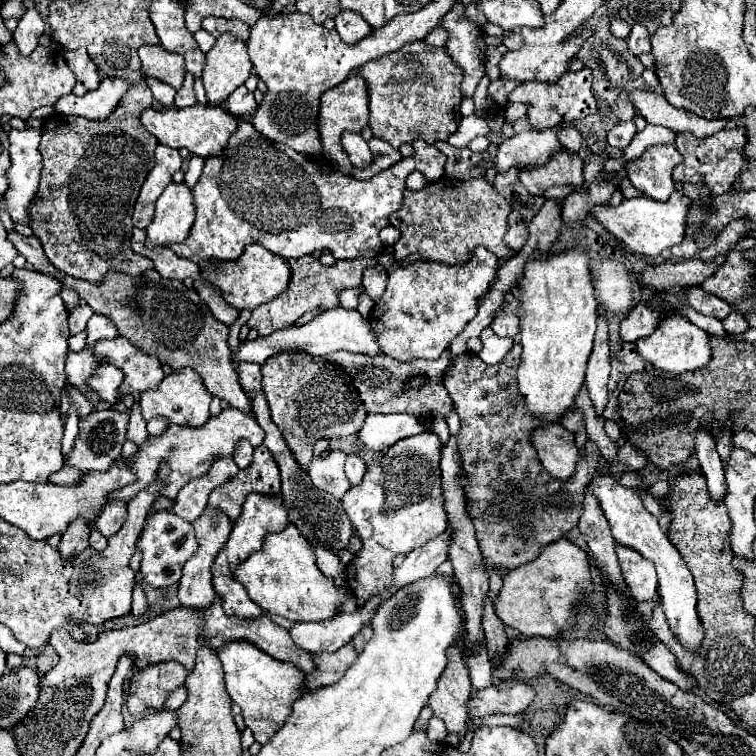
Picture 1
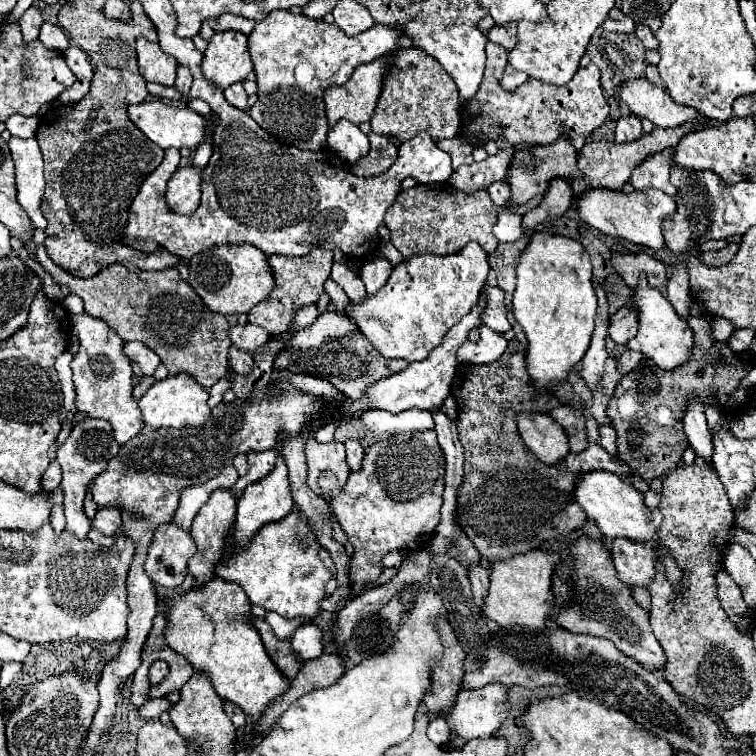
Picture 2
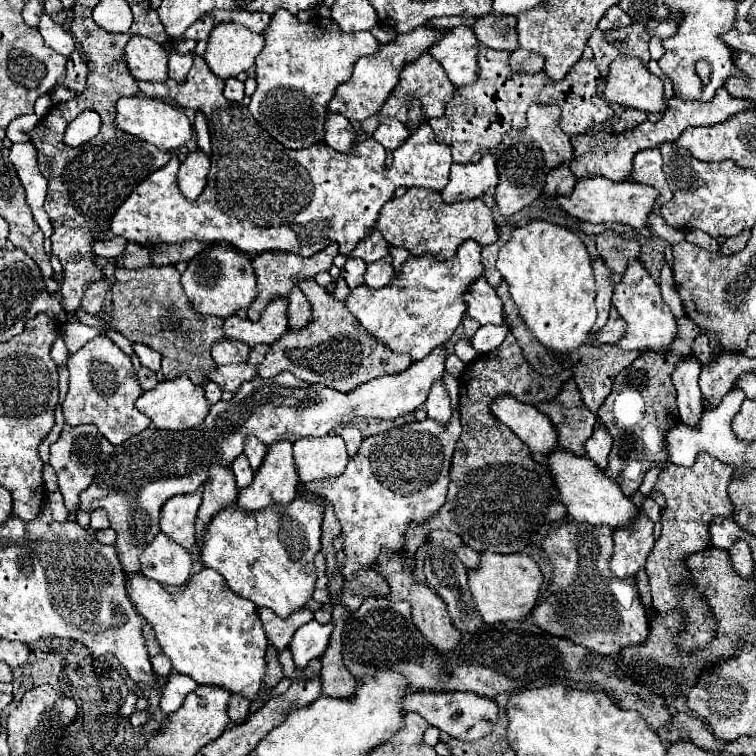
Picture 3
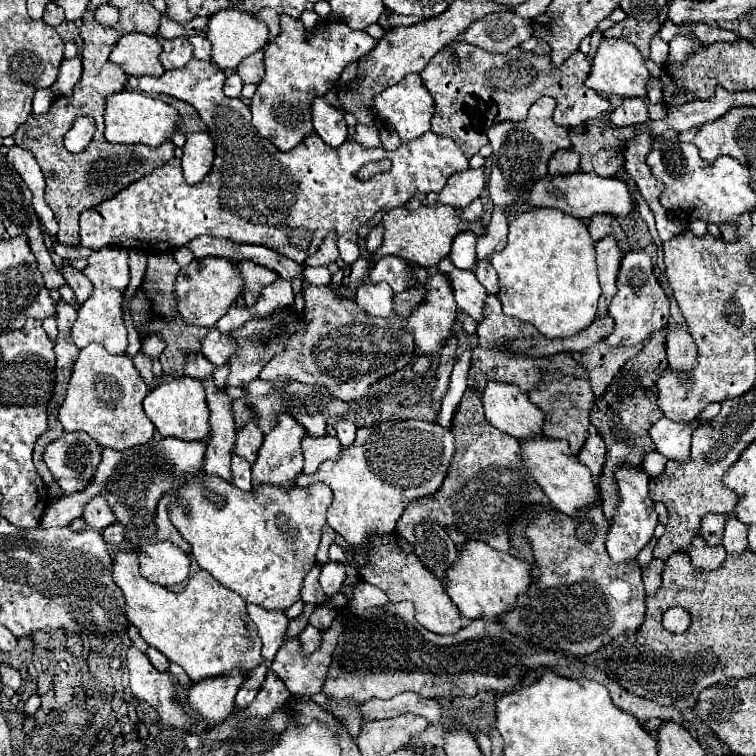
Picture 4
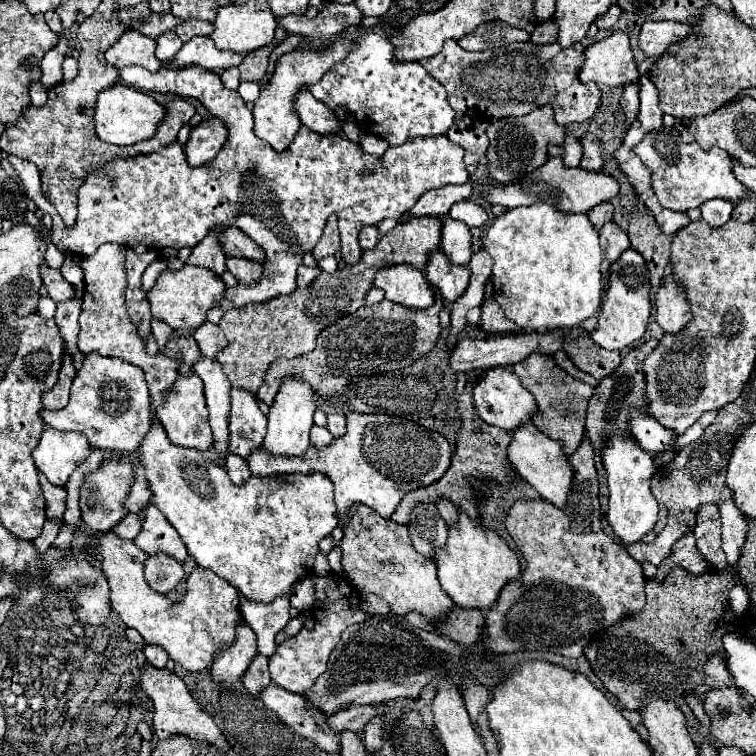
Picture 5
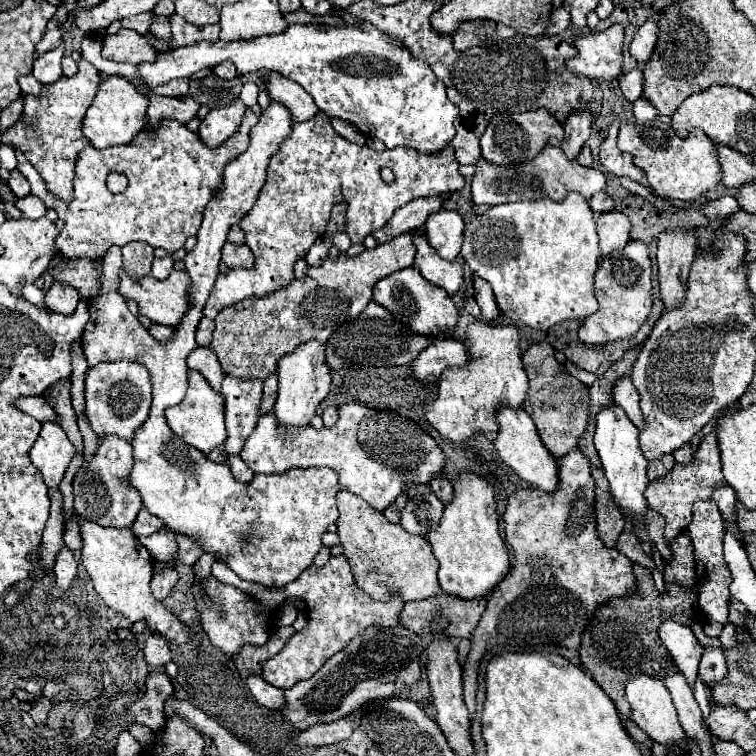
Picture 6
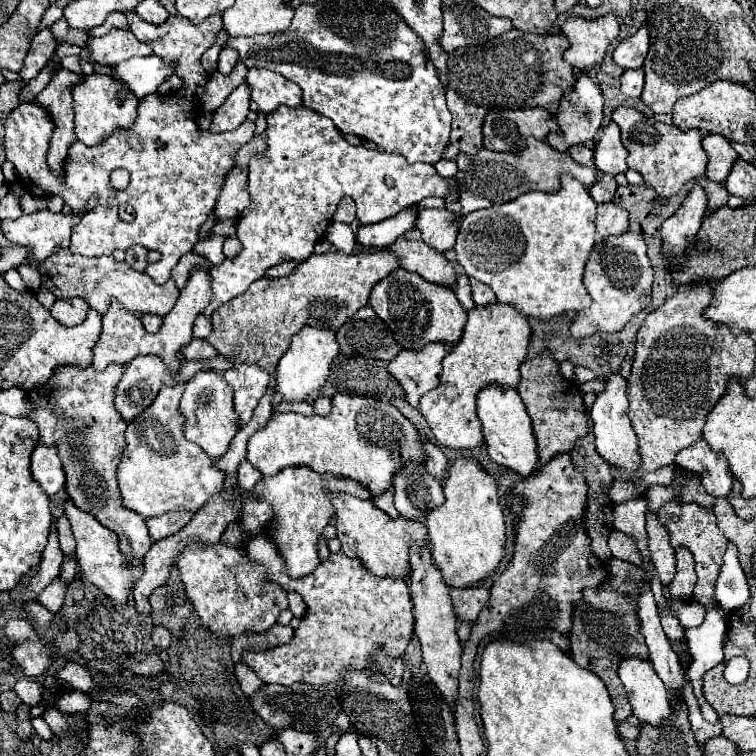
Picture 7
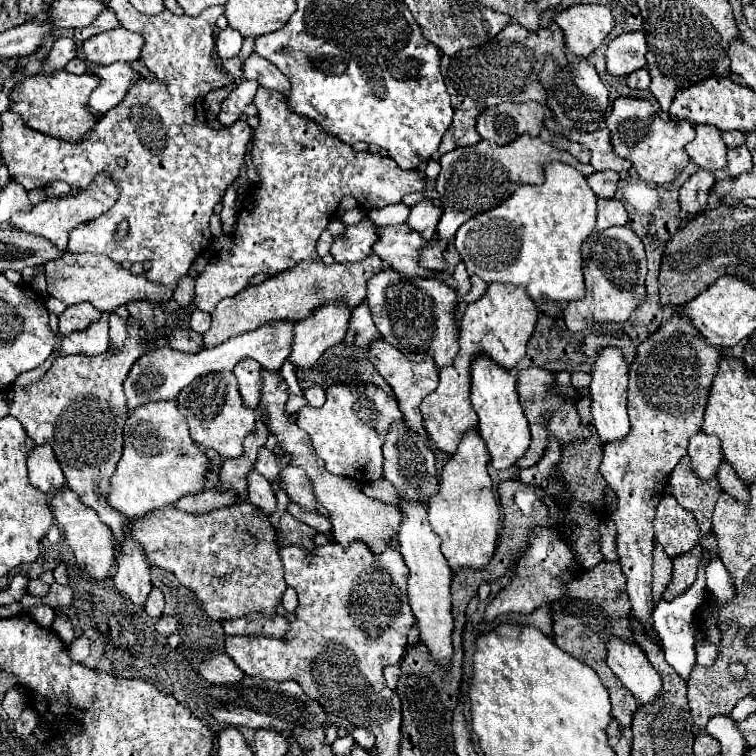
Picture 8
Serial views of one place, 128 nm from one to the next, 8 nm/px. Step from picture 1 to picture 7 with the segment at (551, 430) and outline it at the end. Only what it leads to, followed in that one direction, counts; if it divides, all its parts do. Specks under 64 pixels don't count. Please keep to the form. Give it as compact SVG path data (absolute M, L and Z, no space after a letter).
M500 302L490 306L476 306L468 310L468 324L460 342L442 360L440 384L422 396L420 414L432 428L434 438L448 448L476 448L482 444L482 426L478 416L474 416L476 394L486 384L518 386L520 364L526 358L526 348L530 342L528 318L520 314L514 306L500 306Z

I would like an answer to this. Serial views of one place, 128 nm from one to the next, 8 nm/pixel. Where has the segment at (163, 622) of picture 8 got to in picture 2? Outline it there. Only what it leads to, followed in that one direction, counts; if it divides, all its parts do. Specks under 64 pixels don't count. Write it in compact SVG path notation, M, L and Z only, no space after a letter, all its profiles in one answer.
M158 660L150 666L150 684L158 684L168 674L168 664L164 660Z

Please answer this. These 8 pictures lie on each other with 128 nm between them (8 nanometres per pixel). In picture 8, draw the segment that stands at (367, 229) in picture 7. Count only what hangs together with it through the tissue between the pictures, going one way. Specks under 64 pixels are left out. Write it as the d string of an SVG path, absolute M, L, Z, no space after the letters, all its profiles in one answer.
M364 218L356 226L346 226L342 236L336 236L330 254L336 262L360 262L372 252L372 244L378 240L376 226Z

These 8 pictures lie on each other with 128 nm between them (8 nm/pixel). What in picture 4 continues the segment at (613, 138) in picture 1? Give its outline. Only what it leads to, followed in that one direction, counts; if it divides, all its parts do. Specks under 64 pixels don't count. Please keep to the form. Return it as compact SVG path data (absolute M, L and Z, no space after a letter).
M624 98L624 102L610 116L614 126L638 126L650 120L644 98Z

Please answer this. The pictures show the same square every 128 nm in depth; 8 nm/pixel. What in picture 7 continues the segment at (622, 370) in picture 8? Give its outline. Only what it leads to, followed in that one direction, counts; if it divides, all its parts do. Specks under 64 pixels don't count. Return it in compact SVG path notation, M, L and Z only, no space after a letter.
M610 374L606 378L606 388L596 396L596 402L590 408L590 416L594 422L596 434L596 450L600 456L614 468L622 468L626 472L636 472L640 464L638 456L638 438L630 426L628 418L628 392L626 392L626 378L620 374Z

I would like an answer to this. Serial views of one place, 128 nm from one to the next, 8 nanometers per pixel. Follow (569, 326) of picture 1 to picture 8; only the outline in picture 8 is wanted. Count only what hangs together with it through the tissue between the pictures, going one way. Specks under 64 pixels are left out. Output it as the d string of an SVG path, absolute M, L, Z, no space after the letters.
M548 162L540 186L520 184L498 208L464 222L454 244L468 272L486 282L526 286L536 304L580 300L586 294L580 248L596 226L596 200L586 176L574 166Z

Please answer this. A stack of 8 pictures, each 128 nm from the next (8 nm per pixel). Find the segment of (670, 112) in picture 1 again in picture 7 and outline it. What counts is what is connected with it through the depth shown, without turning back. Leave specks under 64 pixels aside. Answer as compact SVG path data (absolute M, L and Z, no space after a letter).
M612 14L600 18L582 18L568 16L562 24L564 36L570 40L570 48L564 58L578 70L590 70L592 66L600 66L604 60L606 48L618 36L618 22Z

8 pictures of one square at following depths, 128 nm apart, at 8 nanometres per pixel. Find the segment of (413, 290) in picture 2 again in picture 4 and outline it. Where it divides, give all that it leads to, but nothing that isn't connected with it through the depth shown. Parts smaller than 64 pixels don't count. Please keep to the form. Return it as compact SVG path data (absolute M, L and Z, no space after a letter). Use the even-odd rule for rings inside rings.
M470 230L456 234L448 256L454 266L462 270L472 270L476 266L476 234ZM442 274L430 276L426 300L408 318L408 332L414 334L418 352L432 354L444 346L456 320L456 310L448 278ZM362 284L356 290L356 304L370 316L390 318L392 312L392 288L388 284Z

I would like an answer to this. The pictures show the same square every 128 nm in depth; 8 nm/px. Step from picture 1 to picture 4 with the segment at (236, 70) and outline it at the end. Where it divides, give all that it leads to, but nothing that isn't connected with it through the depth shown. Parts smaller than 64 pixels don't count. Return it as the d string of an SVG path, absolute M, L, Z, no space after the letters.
M220 10L214 14L208 22L206 38L212 44L212 62L222 70L236 70L236 66L250 54L254 54L258 48L262 48L268 42L268 26L264 26L256 14L242 12L242 10Z

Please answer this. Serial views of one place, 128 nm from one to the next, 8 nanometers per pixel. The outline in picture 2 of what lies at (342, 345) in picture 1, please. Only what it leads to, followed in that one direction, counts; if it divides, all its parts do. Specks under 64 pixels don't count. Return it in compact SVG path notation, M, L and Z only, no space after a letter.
M326 312L312 326L298 330L284 348L308 350L308 348L322 346L328 340L334 340L334 338L340 338L340 336L350 336L356 330L358 330L356 322L352 318L348 318L346 314Z

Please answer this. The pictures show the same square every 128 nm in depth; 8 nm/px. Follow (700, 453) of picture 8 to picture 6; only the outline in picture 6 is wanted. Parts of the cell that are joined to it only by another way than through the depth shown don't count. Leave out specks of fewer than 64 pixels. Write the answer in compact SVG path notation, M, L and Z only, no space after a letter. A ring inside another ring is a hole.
M686 444L686 446L678 448L676 452L672 452L672 456L676 458L678 464L690 464L694 460L694 454L696 454L696 446L690 446L690 444ZM726 482L716 486L714 494L712 494L712 500L718 504L722 516L726 520L736 520L736 514L734 514L734 504L736 504L736 494L732 490L732 486L728 486Z

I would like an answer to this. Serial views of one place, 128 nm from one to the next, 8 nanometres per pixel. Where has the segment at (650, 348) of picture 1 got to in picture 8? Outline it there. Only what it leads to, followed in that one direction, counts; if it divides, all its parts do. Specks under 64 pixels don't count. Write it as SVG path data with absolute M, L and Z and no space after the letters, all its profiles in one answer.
M614 226L608 230L594 230L590 238L582 244L582 272L586 280L586 298L570 302L564 310L564 322L570 332L580 332L590 328L594 322L624 322L636 310L640 302L646 298L644 278L646 278L646 256L642 240L628 226Z

